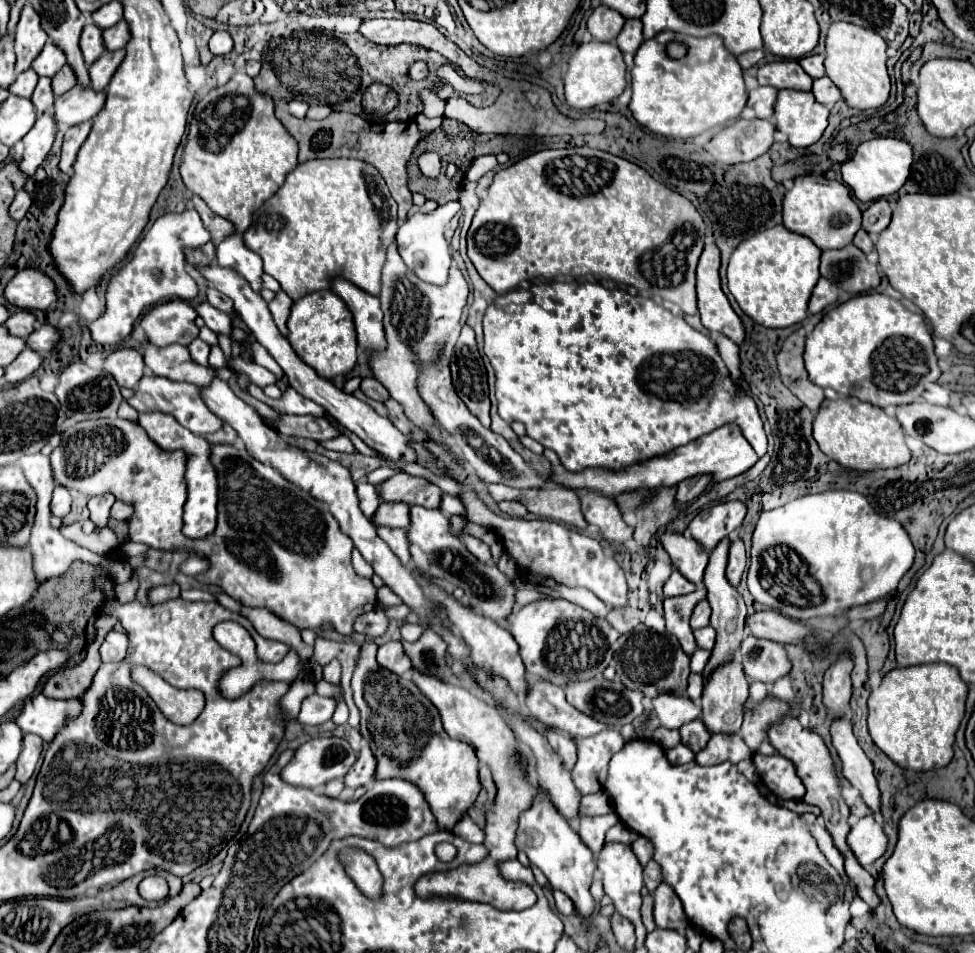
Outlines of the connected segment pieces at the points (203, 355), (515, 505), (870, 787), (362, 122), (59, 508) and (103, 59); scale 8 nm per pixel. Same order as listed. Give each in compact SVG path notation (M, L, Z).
M196 337L190 345L188 345L188 351L192 355L192 359L204 367L210 368L210 363L208 363L208 353L210 353L210 345L206 345L200 337Z
M500 501L498 507L502 513L506 513L510 517L526 517L528 515L528 509L518 501Z
M836 719L830 725L830 735L832 735L832 745L836 747L844 767L842 773L848 777L848 781L860 791L864 803L872 809L874 817L880 821L880 789L876 785L872 761L862 753L862 747L858 745L850 719Z
M284 107L276 109L276 117L282 121L286 131L298 141L300 163L310 161L310 159L326 159L326 157L352 157L352 159L362 159L374 165L380 171L380 175L384 177L392 197L398 203L398 217L402 221L406 219L408 211L414 205L412 193L408 191L406 163L412 155L414 145L424 137L424 133L418 129L414 119L400 121L400 123L372 123L352 113L330 113L322 121L310 121L310 119L292 117Z
M56 485L50 509L52 509L52 515L56 515L60 519L64 519L68 515L68 511L70 511L70 493L68 493L68 489L64 489L62 485Z
M120 49L120 51L112 51L112 53L104 51L104 53L100 55L100 59L94 61L94 63L88 67L90 81L92 81L90 85L92 85L94 91L104 91L104 89L106 89L110 77L114 75L114 71L118 69L118 65L120 65L122 59L124 59L124 51L122 51L122 49Z

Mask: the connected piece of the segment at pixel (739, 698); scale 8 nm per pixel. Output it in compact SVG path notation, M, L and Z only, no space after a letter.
M730 661L728 665L722 665L722 669L716 669L716 673L704 685L702 723L706 725L706 729L710 733L722 733L722 735L738 733L742 719L744 719L746 699L748 699L748 681L740 669L740 663Z

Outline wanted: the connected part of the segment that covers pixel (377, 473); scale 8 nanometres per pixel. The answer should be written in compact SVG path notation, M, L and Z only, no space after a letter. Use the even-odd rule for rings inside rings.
M378 467L378 469L374 469L372 473L368 473L368 477L366 477L366 481L368 483L372 483L372 485L380 485L382 481L386 481L388 477L392 477L394 475L394 471L390 469L390 467Z

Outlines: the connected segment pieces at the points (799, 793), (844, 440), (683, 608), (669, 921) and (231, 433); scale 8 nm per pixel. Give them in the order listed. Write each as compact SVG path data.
M754 753L752 761L754 761L754 767L760 779L772 793L776 793L782 799L802 799L804 797L806 787L796 775L796 767L790 759L786 759L780 753L774 753L774 755Z
M856 397L836 401L826 399L814 419L814 439L830 459L840 463L842 467L856 471L900 467L910 461L910 449L904 441L900 423L894 417L886 415L884 409L870 403L860 403Z
M706 587L696 589L690 595L684 597L668 597L664 599L664 615L666 615L666 629L672 633L686 655L692 655L696 651L696 641L690 629L690 615L696 607L696 601L706 599Z
M660 883L654 893L654 919L656 925L662 929L674 929L674 931L684 931L688 925L686 913L682 909L680 897L674 893L674 889L666 883Z
M224 423L220 431L216 431L216 433L208 435L206 439L208 439L208 441L212 441L212 443L230 443L230 445L232 445L232 443L236 443L236 441L238 441L238 433L236 433L228 423Z

